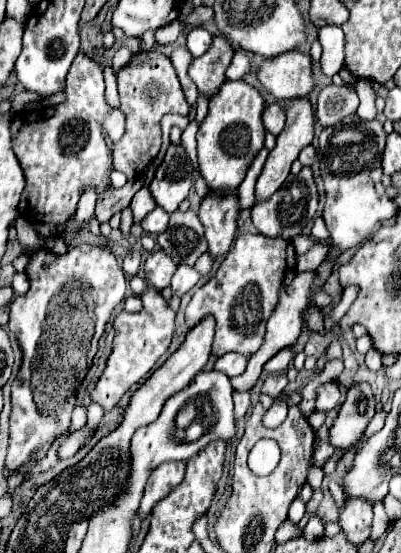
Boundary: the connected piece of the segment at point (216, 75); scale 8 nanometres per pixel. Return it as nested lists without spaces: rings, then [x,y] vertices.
[[[216,36],[212,42],[212,48],[204,56],[192,60],[188,76],[194,80],[202,96],[212,98],[214,92],[220,90],[220,86],[226,80],[224,72],[230,66],[232,56],[234,56],[232,44],[226,38]]]

